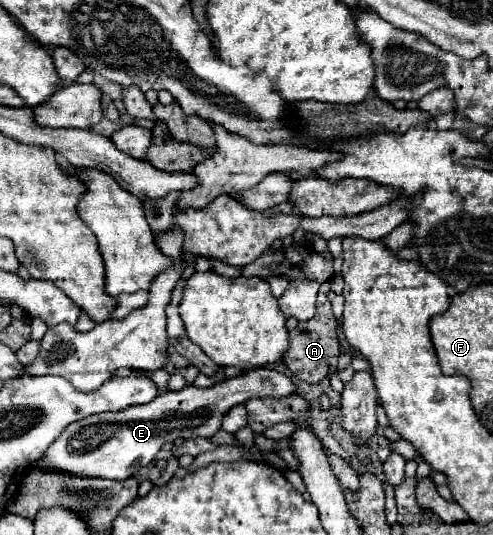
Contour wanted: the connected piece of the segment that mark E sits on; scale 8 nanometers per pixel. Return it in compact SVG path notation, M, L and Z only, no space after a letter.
M267 367L249 369L241 375L223 379L223 381L219 381L207 389L187 385L181 391L161 393L151 403L145 403L145 405L135 405L135 407L127 407L123 411L113 411L113 413L103 413L103 415L89 415L87 419L71 423L59 435L59 439L47 449L47 453L41 457L39 463L47 465L51 469L81 475L81 477L87 475L87 477L105 477L105 479L127 479L127 477L135 475L141 467L151 463L155 459L155 455L159 453L159 449L163 447L163 443L173 443L179 437L183 437L183 439L189 439L189 437L207 437L209 439L209 437L213 437L221 429L223 415L231 407L235 407L235 405L239 405L251 397L283 399L283 397L291 397L295 393L297 393L295 383L285 373L279 373L279 371L273 371Z

